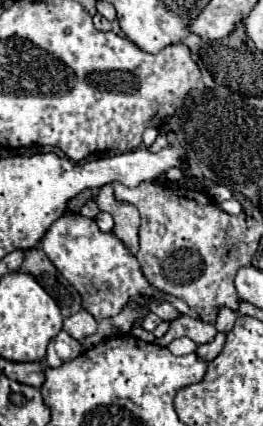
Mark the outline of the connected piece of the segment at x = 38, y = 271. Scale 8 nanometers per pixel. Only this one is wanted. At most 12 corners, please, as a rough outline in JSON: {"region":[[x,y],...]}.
{"region":[[39,248],[19,270],[33,272],[65,318],[77,314],[81,294]]}

